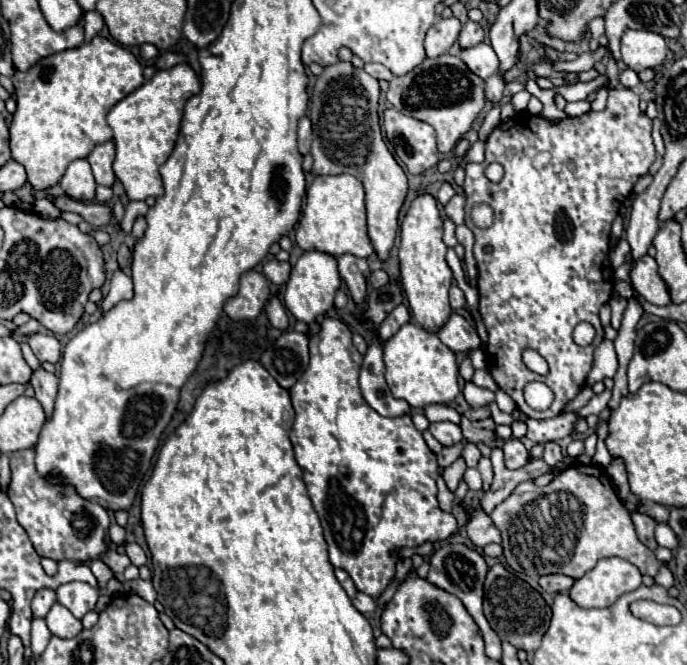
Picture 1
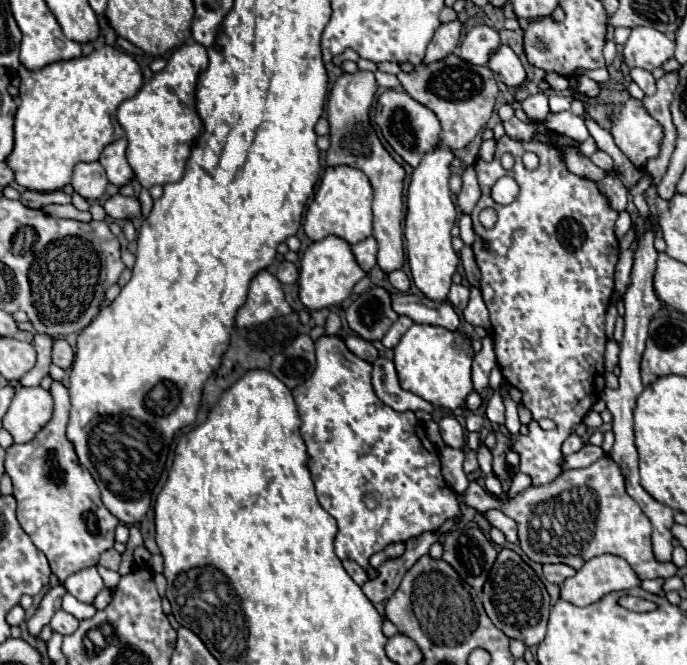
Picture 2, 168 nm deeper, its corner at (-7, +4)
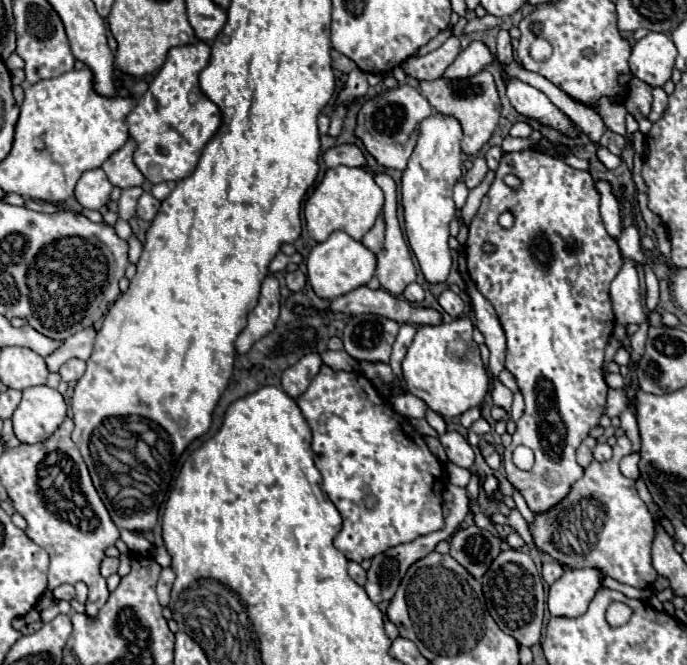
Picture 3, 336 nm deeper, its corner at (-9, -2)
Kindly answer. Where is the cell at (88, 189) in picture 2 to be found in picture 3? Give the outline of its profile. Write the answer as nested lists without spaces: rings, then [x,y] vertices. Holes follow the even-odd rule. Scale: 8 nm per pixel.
[[[91,169],[81,175],[75,187],[75,199],[81,203],[85,209],[101,209],[107,205],[109,195],[111,195],[111,181],[107,179],[103,169]]]

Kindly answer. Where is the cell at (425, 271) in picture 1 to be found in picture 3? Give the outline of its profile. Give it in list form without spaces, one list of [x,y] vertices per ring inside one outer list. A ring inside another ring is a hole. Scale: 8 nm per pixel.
[[[435,113],[423,119],[417,145],[401,177],[401,205],[405,217],[405,233],[409,233],[409,245],[429,283],[445,281],[453,265],[447,239],[449,239],[449,221],[457,217],[457,209],[453,203],[453,185],[461,179],[461,139],[463,131],[455,117]]]

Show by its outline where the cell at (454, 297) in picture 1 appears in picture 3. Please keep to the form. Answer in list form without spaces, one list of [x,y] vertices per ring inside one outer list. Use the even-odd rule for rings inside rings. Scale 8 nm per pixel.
[[[445,289],[445,291],[439,295],[439,305],[441,305],[443,311],[449,313],[451,317],[459,317],[459,315],[463,315],[463,311],[465,311],[463,299],[461,299],[457,293],[453,293],[451,289]]]

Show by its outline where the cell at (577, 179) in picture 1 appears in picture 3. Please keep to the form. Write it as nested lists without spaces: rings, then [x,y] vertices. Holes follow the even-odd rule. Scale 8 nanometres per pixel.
[[[527,149],[527,151],[519,151],[519,153],[503,153],[501,157],[501,163],[499,163],[499,169],[495,173],[495,181],[491,183],[489,187],[489,193],[483,197],[483,203],[477,211],[477,215],[473,217],[473,221],[469,223],[469,239],[467,239],[467,245],[465,245],[465,255],[467,255],[467,269],[469,269],[469,277],[473,279],[475,287],[479,289],[479,293],[489,299],[489,303],[495,307],[497,311],[497,317],[501,321],[501,327],[505,331],[505,337],[507,337],[507,359],[505,359],[505,367],[515,375],[517,379],[517,385],[519,385],[519,391],[525,399],[525,411],[521,415],[521,419],[517,421],[517,431],[512,435],[512,441],[507,449],[504,450],[503,454],[503,465],[505,471],[507,471],[507,479],[509,483],[525,497],[529,509],[533,513],[545,513],[545,509],[551,509],[553,505],[557,505],[557,501],[563,501],[573,485],[573,481],[579,481],[583,477],[583,467],[575,461],[575,451],[577,447],[581,445],[581,441],[589,435],[591,429],[595,429],[599,425],[599,419],[605,411],[605,397],[607,397],[607,383],[605,383],[605,377],[603,377],[603,351],[605,351],[605,345],[613,333],[613,327],[615,327],[615,319],[613,319],[613,309],[611,309],[611,299],[609,299],[609,285],[611,281],[617,277],[619,269],[623,267],[623,255],[617,247],[617,243],[609,237],[609,233],[605,231],[605,225],[603,225],[603,219],[601,219],[601,213],[599,213],[599,193],[593,185],[593,179],[589,173],[585,171],[579,171],[579,169],[573,169],[569,167],[567,163],[563,163],[561,159],[555,159],[555,157],[549,157],[545,153],[541,153],[539,149]],[[507,173],[513,173],[517,175],[523,183],[517,191],[509,189],[505,183],[503,183],[503,177]],[[505,209],[513,209],[515,213],[515,225],[513,229],[503,229],[497,219],[499,215],[505,211]],[[485,243],[491,243],[495,247],[493,253],[485,253],[483,251],[483,245]],[[519,445],[525,445],[529,449],[533,449],[535,453],[535,463],[531,467],[531,471],[521,471],[513,465],[511,461],[511,455],[515,451],[515,447]]]

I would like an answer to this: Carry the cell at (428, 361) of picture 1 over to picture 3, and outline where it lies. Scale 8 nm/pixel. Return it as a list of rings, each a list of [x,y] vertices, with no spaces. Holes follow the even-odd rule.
[[[469,315],[457,317],[451,323],[423,325],[407,349],[403,359],[403,377],[407,389],[423,399],[429,409],[443,417],[457,417],[471,407],[479,407],[489,391],[489,373],[479,357],[479,347],[471,337],[473,323]]]

